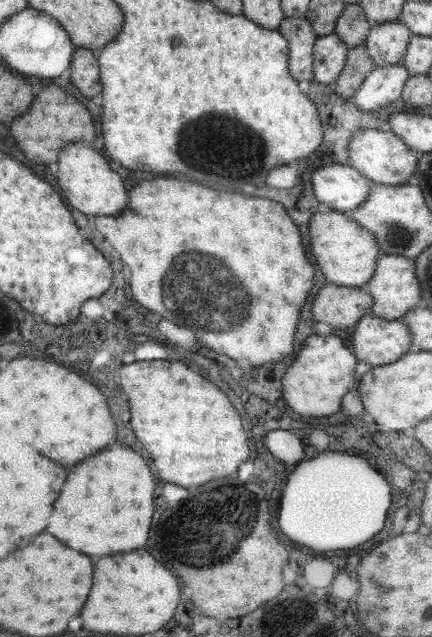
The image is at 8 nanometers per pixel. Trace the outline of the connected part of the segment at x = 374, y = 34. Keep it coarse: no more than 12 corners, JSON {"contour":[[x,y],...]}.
{"contour":[[398,21],[372,25],[362,45],[375,67],[400,65],[411,36]]}

